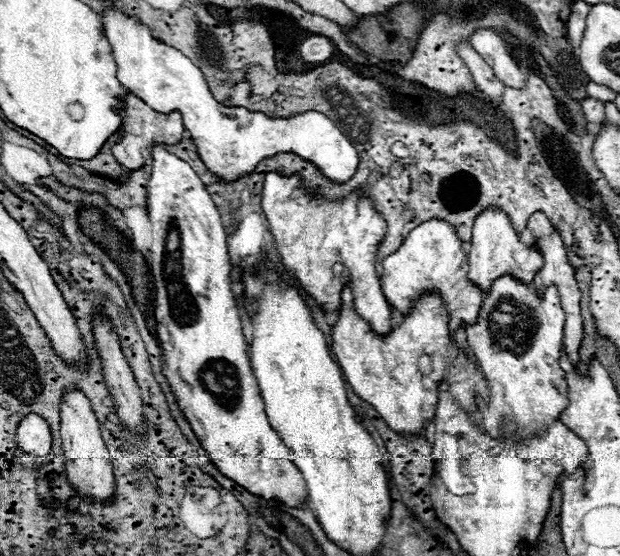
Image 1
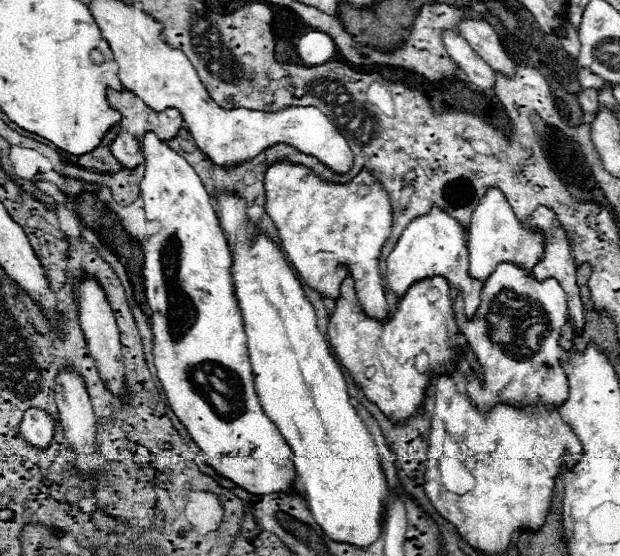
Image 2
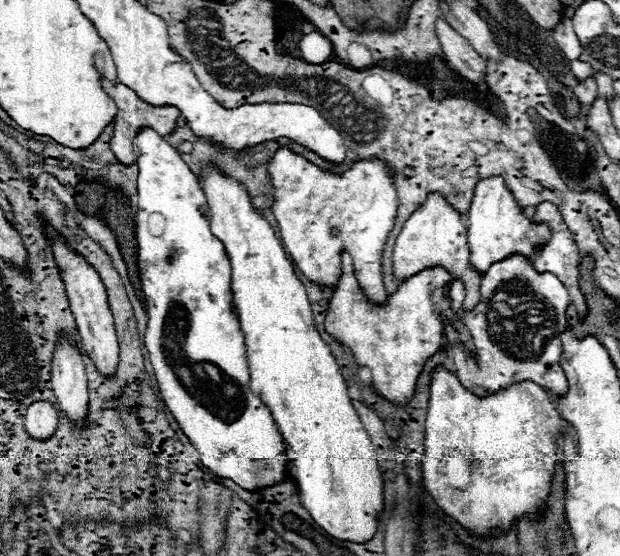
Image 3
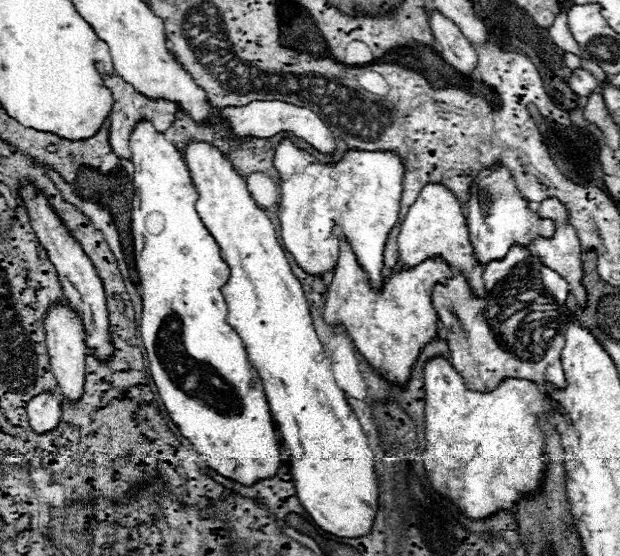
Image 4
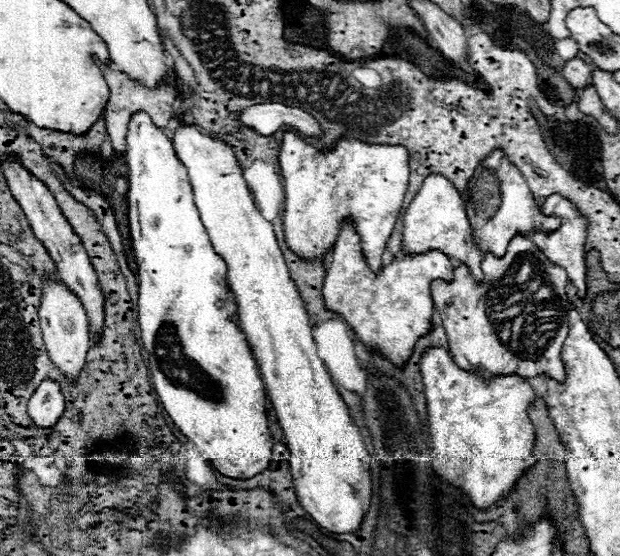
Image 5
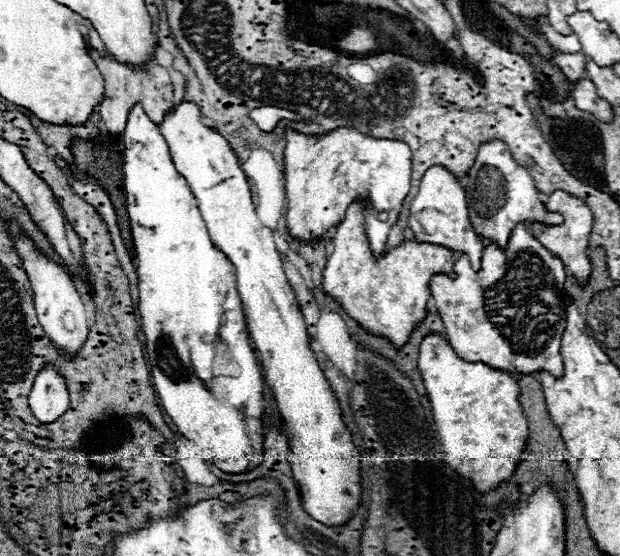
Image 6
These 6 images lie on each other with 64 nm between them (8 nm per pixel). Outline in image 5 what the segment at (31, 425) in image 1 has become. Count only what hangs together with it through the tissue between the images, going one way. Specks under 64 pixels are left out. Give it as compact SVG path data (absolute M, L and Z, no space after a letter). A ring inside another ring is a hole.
M42 380L28 402L28 414L38 428L50 428L66 410L66 398L56 380Z

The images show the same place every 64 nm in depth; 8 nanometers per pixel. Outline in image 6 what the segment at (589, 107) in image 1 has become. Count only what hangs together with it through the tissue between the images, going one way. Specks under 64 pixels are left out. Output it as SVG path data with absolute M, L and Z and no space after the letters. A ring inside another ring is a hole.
M552 50L552 60L564 72L564 76L570 82L576 82L578 78L586 76L584 66L586 66L588 56L584 56L580 52L576 52L576 54L564 54L564 52L558 52L558 50Z

